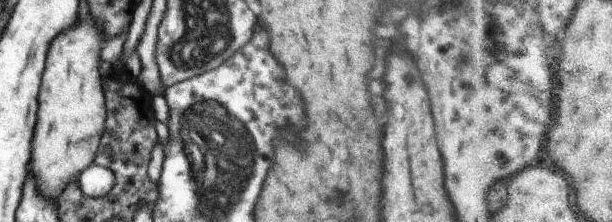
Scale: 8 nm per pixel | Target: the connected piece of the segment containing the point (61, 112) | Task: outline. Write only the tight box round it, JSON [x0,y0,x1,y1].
[31,20,107,203]

